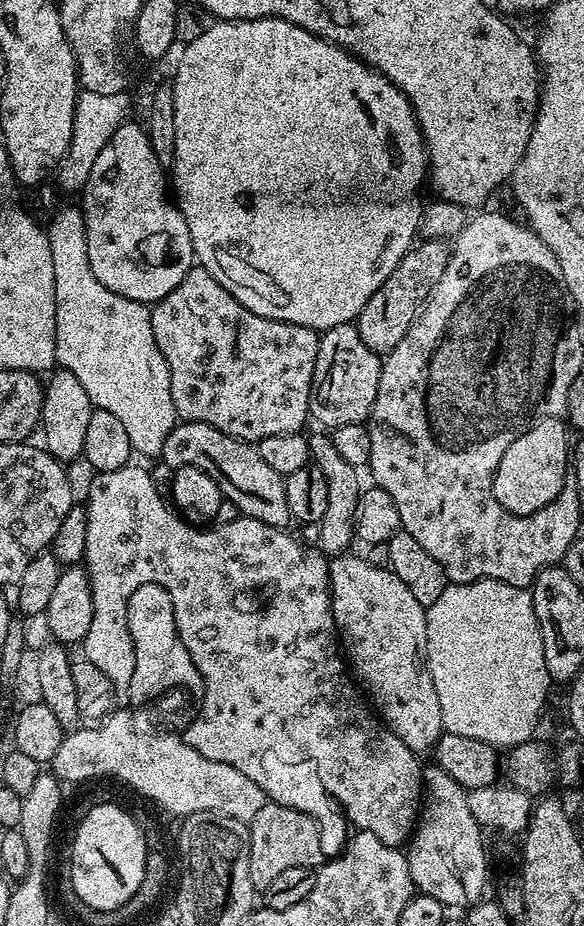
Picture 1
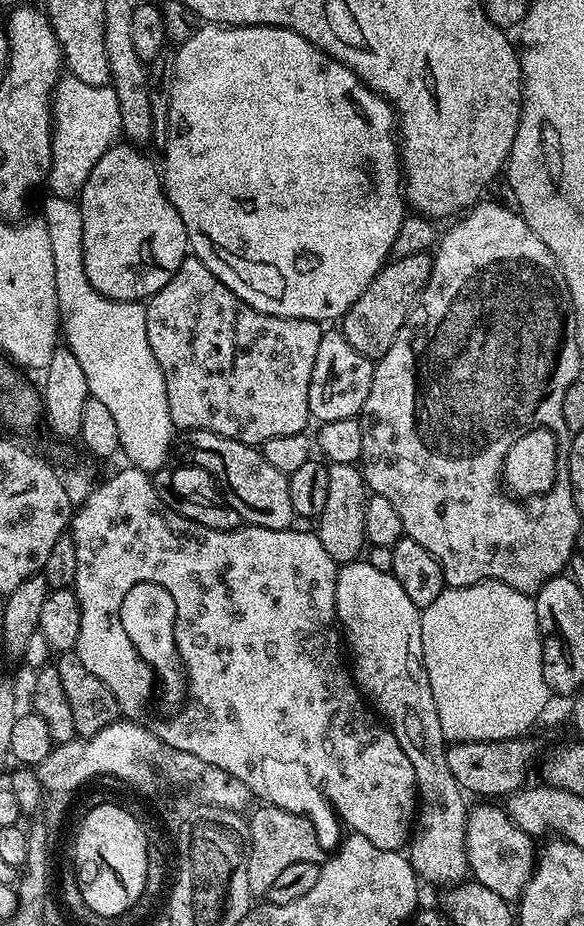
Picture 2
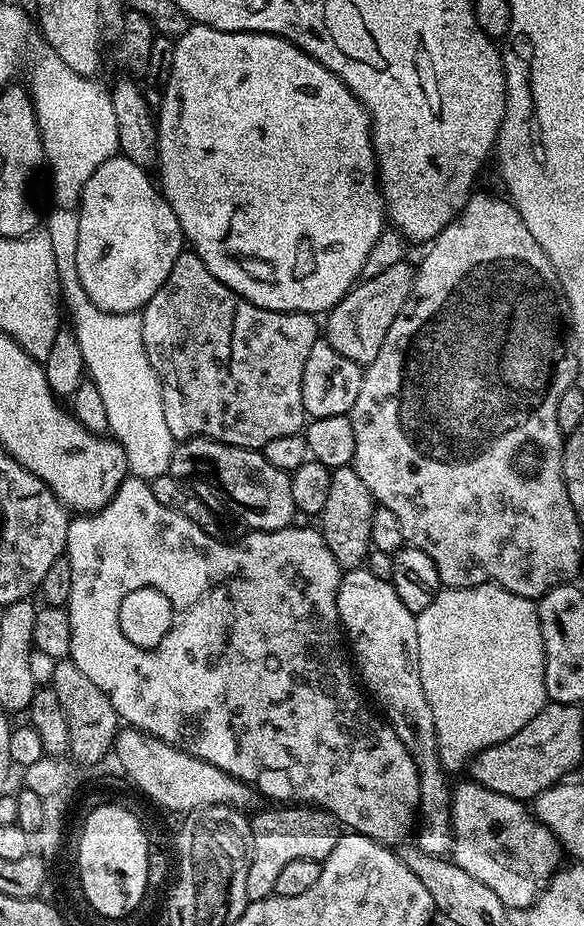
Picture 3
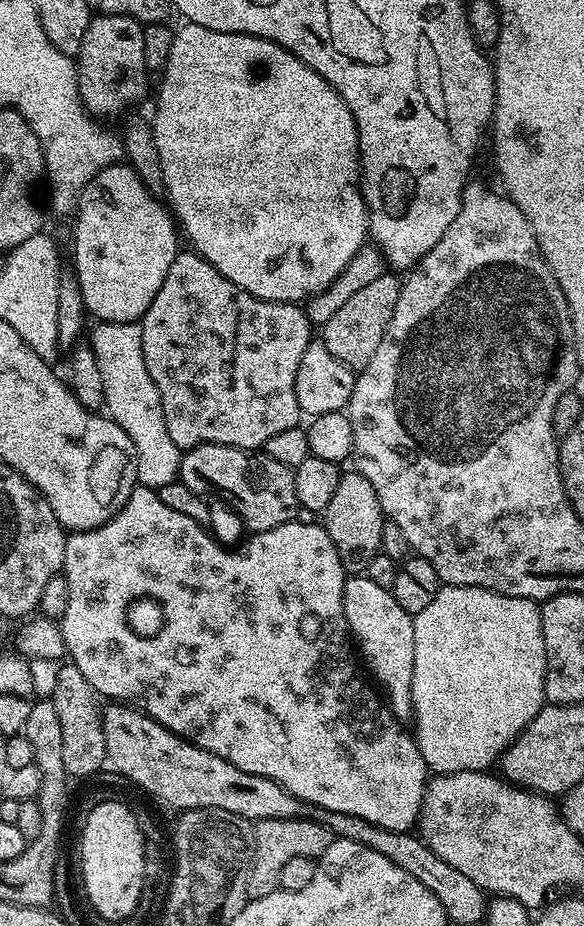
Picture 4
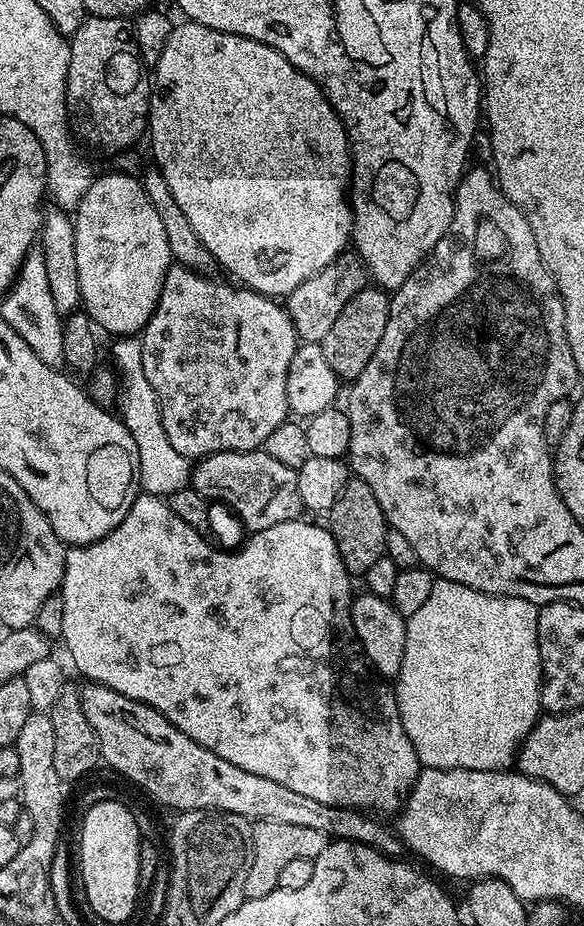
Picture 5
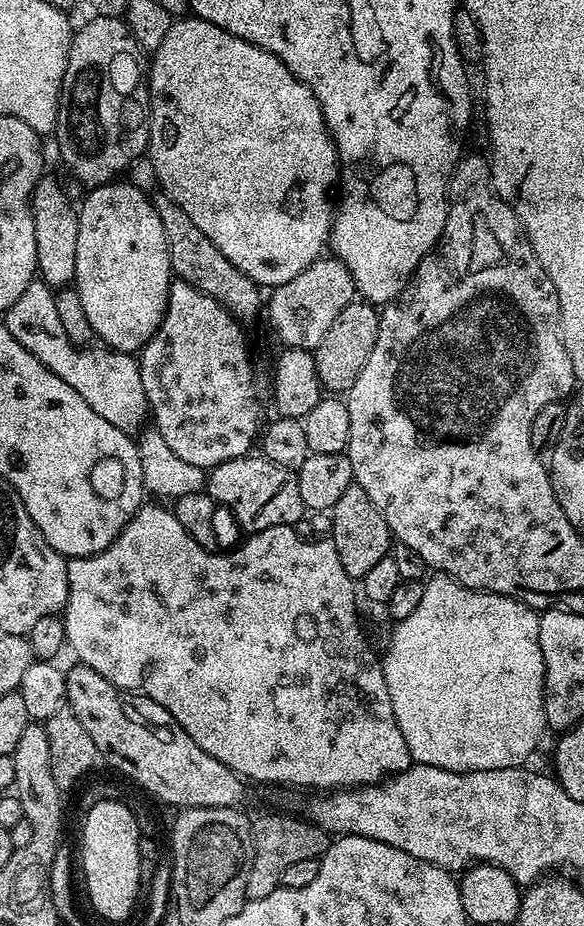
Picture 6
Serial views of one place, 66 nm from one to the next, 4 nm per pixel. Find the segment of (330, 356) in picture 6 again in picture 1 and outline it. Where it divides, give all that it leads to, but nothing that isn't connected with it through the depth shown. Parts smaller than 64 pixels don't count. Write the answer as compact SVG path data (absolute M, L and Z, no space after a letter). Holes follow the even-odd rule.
M424 240L417 243L405 254L402 262L394 266L394 274L374 290L370 302L362 306L354 323L362 342L370 346L370 350L387 354L402 342L406 330L420 314L420 309L428 300L428 295L434 290L438 278L442 278L442 270L446 270L446 262L450 248L444 240Z

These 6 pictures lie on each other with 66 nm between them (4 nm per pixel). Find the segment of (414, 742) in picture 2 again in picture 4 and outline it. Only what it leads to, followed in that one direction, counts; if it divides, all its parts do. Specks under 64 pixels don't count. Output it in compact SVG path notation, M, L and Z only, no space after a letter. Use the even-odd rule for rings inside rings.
M352 574L345 579L342 606L351 639L362 657L363 667L367 671L368 668L372 671L371 679L379 685L382 692L384 687L383 695L386 697L386 703L397 720L407 721L412 716L412 679L414 678L412 615L402 610L402 606L398 606L398 598L394 598L391 588L378 586L378 582L371 580L367 574Z

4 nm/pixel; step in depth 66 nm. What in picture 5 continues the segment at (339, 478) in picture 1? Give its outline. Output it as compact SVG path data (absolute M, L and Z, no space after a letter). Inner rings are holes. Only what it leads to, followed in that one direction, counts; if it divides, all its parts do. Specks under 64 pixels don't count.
M355 478L349 479L346 490L342 490L342 494L338 494L338 502L334 502L334 506L326 514L326 527L332 533L334 542L338 546L338 554L342 554L342 562L346 566L346 570L353 577L363 577L364 572L370 570L370 566L374 566L374 562L378 562L378 558L385 555L388 521L384 519L382 506L378 506L378 498L374 498L374 490L370 490L370 486L366 486L366 482Z

